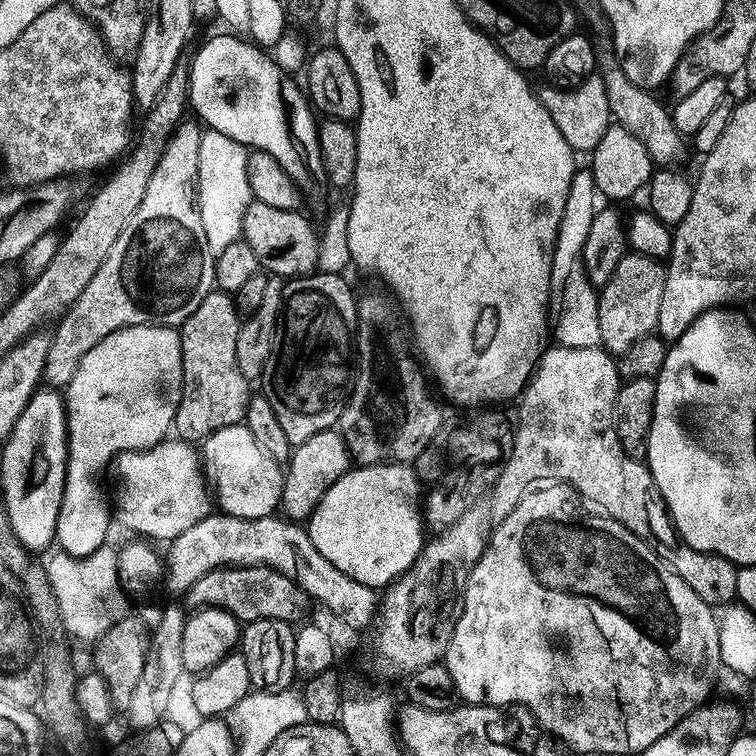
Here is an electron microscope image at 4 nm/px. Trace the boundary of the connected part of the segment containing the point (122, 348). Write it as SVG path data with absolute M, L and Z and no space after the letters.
M143 324L142 326L134 326L133 328L123 328L114 334L110 334L106 338L102 338L102 342L98 342L98 346L94 346L94 350L90 350L90 354L86 354L86 358L82 358L82 362L78 362L78 370L74 370L74 378L70 378L67 389L63 393L64 407L68 410L68 473L66 474L66 486L64 487L62 506L58 510L58 518L56 519L55 543L58 545L59 551L67 555L84 556L92 554L94 550L98 550L99 547L106 544L106 541L109 539L107 538L108 523L110 525L113 523L114 516L110 511L109 497L107 500L107 498L104 497L103 490L100 489L99 472L102 471L107 464L109 467L109 465L115 461L116 457L124 452L143 452L145 448L152 448L169 435L176 418L176 411L178 410L181 386L182 350L180 349L180 333L172 326Z

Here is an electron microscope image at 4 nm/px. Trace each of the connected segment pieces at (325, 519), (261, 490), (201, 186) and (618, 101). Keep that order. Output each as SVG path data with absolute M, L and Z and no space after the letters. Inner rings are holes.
M402 464L356 466L345 472L318 502L306 527L314 546L338 570L366 586L380 590L399 578L420 557L426 543L426 525L422 515L422 485L417 473Z
M243 422L226 426L202 441L204 479L214 493L219 511L238 518L262 518L280 508L285 469L281 461L270 458Z
M205 129L200 135L198 154L197 204L202 228L213 253L221 252L241 237L242 218L250 205L252 191L246 176L247 147L220 131Z
M612 66L609 72L603 73L604 83L608 85L608 101L610 102L610 110L612 111L612 119L615 123L622 125L626 130L630 130L630 134L634 134L638 138L638 142L642 142L642 146L646 146L646 150L652 156L653 165L656 166L676 166L679 160L684 156L684 140L685 137L676 129L672 121L672 113L667 107L656 104L656 100L652 97L653 93L647 88L640 88L634 82L630 82L624 77L624 72L619 66Z

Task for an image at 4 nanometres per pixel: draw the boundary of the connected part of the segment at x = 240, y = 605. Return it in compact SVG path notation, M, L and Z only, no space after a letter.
M216 568L210 574L198 578L186 593L189 609L199 610L205 606L225 608L241 622L274 618L296 622L304 612L306 597L304 591L294 581L286 578L273 568Z

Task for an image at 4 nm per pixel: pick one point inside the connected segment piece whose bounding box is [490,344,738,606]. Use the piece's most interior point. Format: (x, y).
(566, 432)

